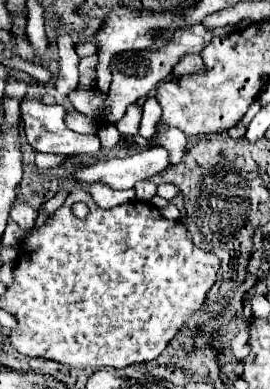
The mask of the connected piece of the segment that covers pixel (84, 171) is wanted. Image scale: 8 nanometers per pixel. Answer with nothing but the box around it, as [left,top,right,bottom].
[69,147,169,189]

